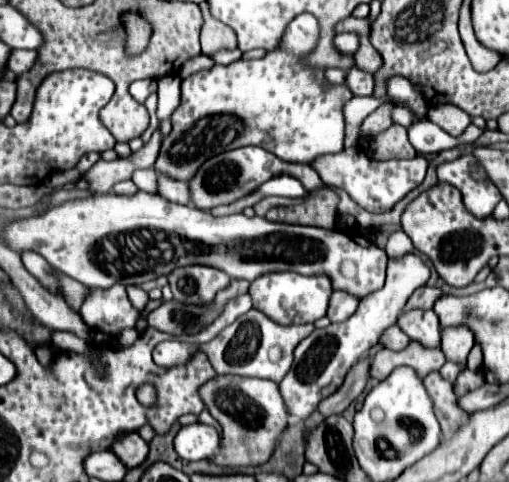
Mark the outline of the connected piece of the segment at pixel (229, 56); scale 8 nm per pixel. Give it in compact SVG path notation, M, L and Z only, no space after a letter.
M238 48L235 51L227 51L227 49L223 49L223 51L219 51L219 53L215 53L213 55L213 61L217 63L217 65L229 65L229 63L233 63L233 61L237 61L241 57L241 51Z

